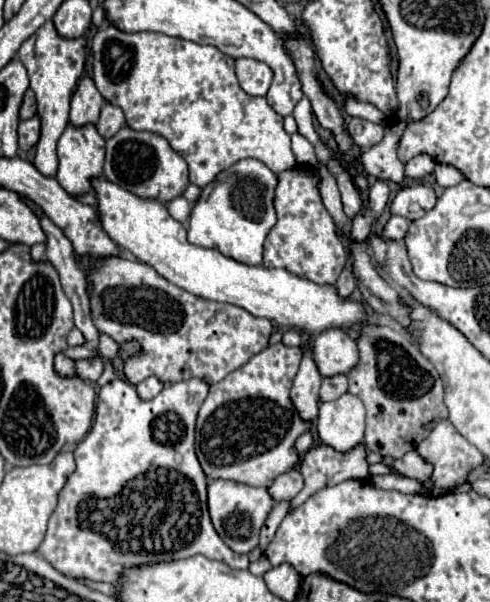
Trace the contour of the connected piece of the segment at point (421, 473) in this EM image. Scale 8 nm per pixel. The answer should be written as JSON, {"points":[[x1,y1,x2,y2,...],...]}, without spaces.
{"points":[[411,450,407,452,403,458,399,460,391,460,391,458,385,458,385,464,393,464,395,470,401,474,401,476,407,476,407,478,413,478,421,484,427,484,427,480,431,480,431,474,433,474,433,464,427,462,425,458,421,458,417,454,417,450]]}

